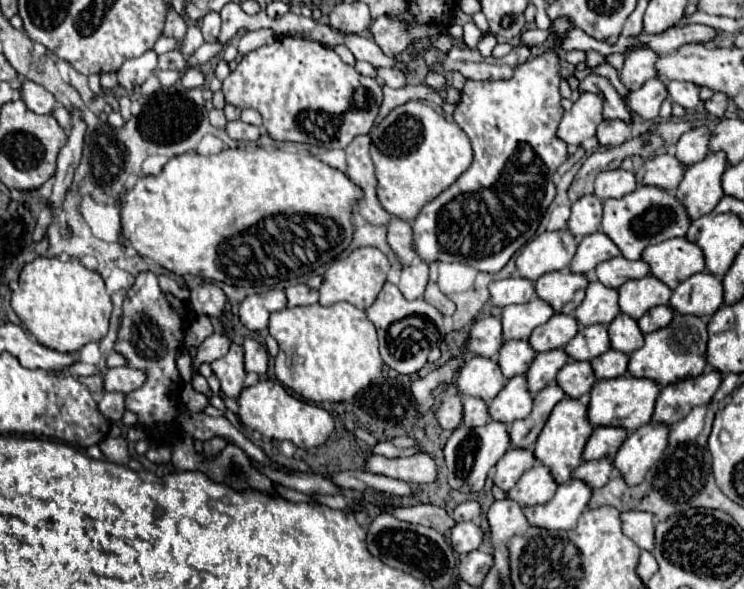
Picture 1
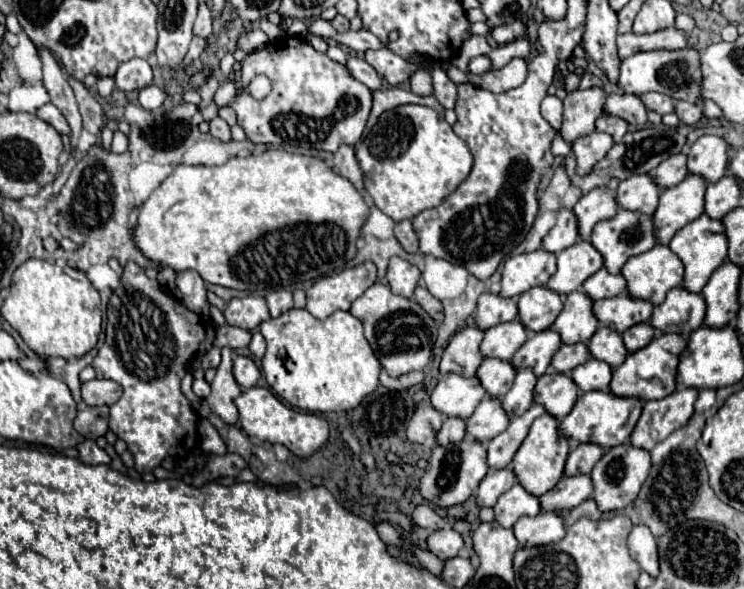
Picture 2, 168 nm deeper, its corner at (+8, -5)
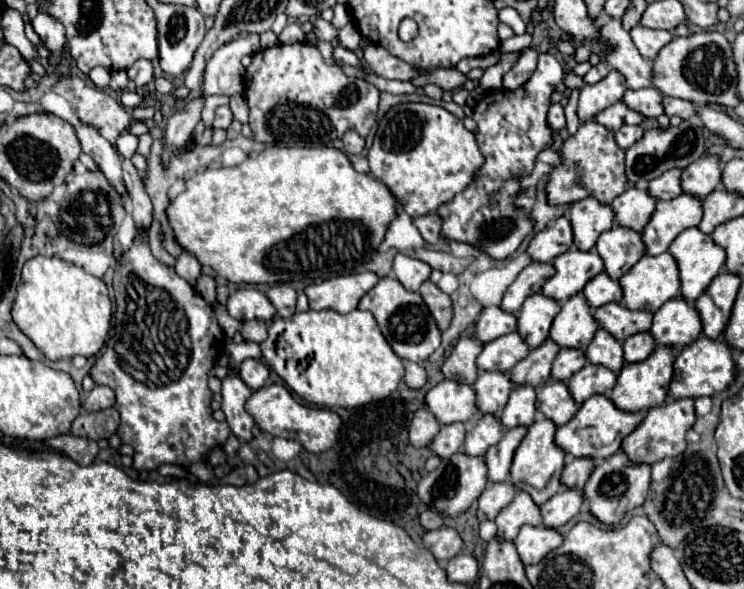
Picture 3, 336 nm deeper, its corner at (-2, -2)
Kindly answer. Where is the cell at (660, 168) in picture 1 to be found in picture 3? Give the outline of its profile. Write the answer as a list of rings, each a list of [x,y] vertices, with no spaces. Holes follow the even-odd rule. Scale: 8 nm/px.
[[[627,188],[611,202],[611,208],[615,212],[617,226],[643,232],[655,210],[655,198],[651,198],[645,190]]]

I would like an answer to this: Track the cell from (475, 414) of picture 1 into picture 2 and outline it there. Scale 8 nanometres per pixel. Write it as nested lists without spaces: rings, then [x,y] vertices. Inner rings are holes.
[[[447,417],[443,421],[443,427],[437,435],[439,445],[447,445],[447,443],[461,443],[461,439],[465,437],[465,419],[457,419],[457,417]]]

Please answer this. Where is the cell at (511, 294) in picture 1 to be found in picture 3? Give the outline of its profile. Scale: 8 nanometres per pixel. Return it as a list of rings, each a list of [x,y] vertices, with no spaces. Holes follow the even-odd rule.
[[[491,306],[481,310],[481,318],[475,324],[475,338],[483,344],[507,334],[507,332],[515,332],[517,328],[517,316],[515,314],[507,314],[503,312],[499,306]]]

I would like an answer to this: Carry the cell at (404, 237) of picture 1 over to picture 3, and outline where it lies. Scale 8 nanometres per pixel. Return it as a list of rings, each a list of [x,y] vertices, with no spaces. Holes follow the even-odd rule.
[[[437,212],[413,218],[413,224],[419,228],[421,236],[429,244],[437,244],[441,240],[441,218]]]

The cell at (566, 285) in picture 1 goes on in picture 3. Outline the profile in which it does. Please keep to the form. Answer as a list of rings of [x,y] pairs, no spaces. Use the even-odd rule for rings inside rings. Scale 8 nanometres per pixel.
[[[533,294],[523,302],[517,314],[517,332],[519,336],[523,336],[523,340],[527,340],[529,348],[537,348],[539,344],[543,344],[543,340],[547,340],[551,322],[557,312],[559,302],[543,294]]]

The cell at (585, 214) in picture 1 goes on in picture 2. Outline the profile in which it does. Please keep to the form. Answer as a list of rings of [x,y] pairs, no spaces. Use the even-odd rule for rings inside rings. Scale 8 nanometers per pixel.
[[[561,209],[557,213],[557,223],[555,227],[545,235],[543,239],[543,249],[551,253],[559,253],[579,241],[579,227],[577,227],[577,217],[573,215],[573,209]]]

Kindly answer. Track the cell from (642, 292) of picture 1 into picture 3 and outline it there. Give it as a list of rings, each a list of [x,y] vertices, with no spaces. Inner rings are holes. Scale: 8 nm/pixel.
[[[605,304],[599,306],[593,314],[595,322],[605,328],[611,336],[615,336],[619,342],[623,342],[625,338],[639,334],[639,332],[647,332],[651,328],[651,312],[641,312],[641,310],[629,310],[621,304]]]

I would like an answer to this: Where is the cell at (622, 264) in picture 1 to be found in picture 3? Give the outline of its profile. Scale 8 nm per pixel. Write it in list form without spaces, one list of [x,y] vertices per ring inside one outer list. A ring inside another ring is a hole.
[[[605,272],[591,278],[585,284],[585,288],[581,290],[581,294],[591,308],[599,308],[599,306],[609,304],[609,302],[621,302],[621,298],[623,298],[619,282],[611,280]]]

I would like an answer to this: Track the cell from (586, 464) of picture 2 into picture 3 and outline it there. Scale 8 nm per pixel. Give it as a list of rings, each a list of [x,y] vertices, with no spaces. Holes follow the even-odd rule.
[[[573,458],[567,462],[567,466],[561,474],[561,484],[565,488],[579,488],[581,490],[585,486],[585,482],[589,480],[591,472],[593,472],[593,460]]]

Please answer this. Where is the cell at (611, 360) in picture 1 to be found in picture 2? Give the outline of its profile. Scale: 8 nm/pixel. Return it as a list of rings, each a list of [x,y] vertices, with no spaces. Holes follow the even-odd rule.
[[[589,359],[587,363],[575,367],[573,381],[581,391],[609,391],[613,369],[607,363],[601,363],[599,359]]]

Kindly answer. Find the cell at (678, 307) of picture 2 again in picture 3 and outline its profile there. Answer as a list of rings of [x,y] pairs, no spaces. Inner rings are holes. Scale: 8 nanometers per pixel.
[[[673,298],[653,314],[651,336],[657,346],[683,348],[701,334],[701,318],[691,302]]]

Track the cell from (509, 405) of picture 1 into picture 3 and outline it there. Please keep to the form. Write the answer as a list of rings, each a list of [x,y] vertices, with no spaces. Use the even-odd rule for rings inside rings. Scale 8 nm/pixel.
[[[491,414],[479,416],[477,424],[467,432],[463,442],[463,454],[467,456],[483,456],[489,446],[497,444],[503,436],[503,426]]]

